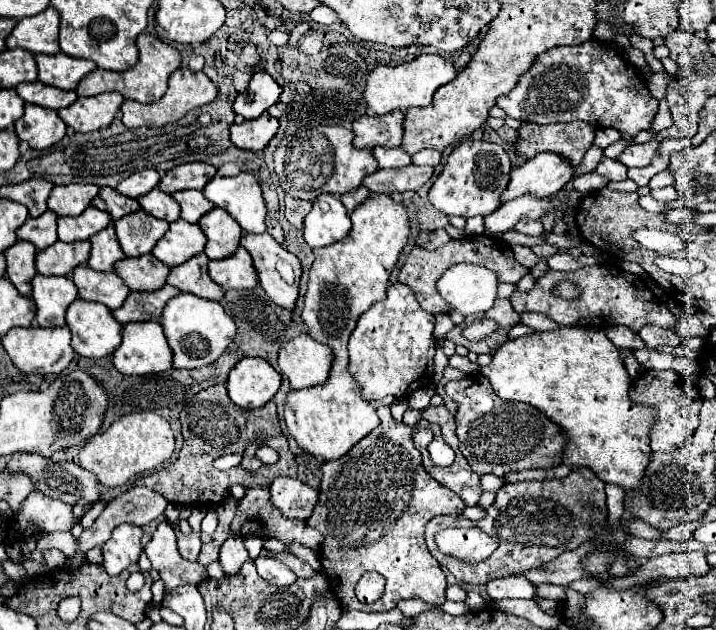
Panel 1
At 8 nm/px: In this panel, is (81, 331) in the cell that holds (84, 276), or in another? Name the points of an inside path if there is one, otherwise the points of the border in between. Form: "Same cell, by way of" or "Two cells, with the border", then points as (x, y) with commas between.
Two cells, with the border (78, 298), (85, 299), (86, 301), (101, 303), (102, 305), (107, 305), (108, 309), (111, 310)

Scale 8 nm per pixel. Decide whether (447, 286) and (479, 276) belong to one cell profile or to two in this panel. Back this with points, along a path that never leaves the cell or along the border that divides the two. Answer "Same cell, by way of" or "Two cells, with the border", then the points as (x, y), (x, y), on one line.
Same cell, by way of (463, 279)

